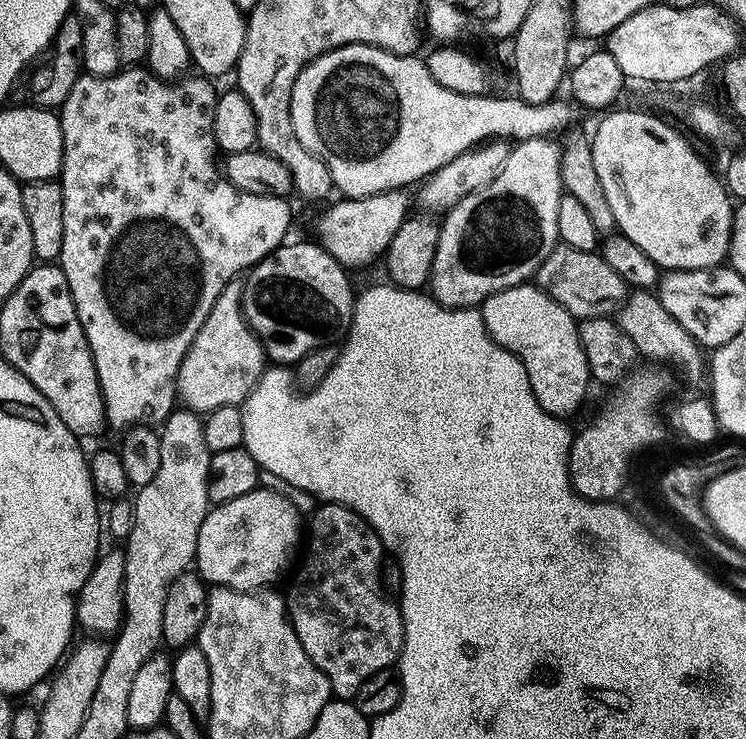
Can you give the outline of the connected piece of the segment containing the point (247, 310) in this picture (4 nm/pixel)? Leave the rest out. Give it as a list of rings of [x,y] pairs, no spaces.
[[[308,240],[285,242],[275,248],[265,260],[253,264],[242,280],[240,305],[252,333],[260,339],[264,355],[273,365],[295,366],[316,348],[335,341],[335,336],[347,333],[352,323],[352,309],[357,293],[352,292],[349,269],[339,264],[319,242]]]

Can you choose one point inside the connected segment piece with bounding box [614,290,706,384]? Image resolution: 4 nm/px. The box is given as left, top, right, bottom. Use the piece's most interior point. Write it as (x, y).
(656, 335)

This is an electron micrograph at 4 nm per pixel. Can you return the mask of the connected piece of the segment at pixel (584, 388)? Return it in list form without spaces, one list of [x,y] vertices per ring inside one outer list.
[[[532,282],[507,288],[486,298],[479,313],[484,320],[484,329],[487,330],[489,338],[522,362],[526,378],[530,378],[530,390],[538,406],[542,406],[546,414],[557,418],[569,418],[568,416],[574,415],[583,406],[584,399],[588,396],[588,383],[593,383],[594,377],[584,353],[584,343],[580,341],[580,328],[575,316],[569,314],[562,305],[554,302],[554,298],[550,298]]]

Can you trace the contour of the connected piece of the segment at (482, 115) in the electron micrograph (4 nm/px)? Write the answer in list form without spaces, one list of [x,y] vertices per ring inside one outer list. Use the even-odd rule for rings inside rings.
[[[344,44],[310,61],[298,74],[290,98],[294,134],[308,152],[323,161],[335,189],[343,197],[356,199],[408,188],[470,148],[493,138],[519,142],[551,137],[552,132],[562,131],[572,116],[573,105],[567,99],[553,98],[546,104],[528,105],[512,94],[508,97],[454,94],[454,90],[446,90],[446,86],[433,78],[427,63],[418,57],[416,54],[399,56],[373,44]]]

